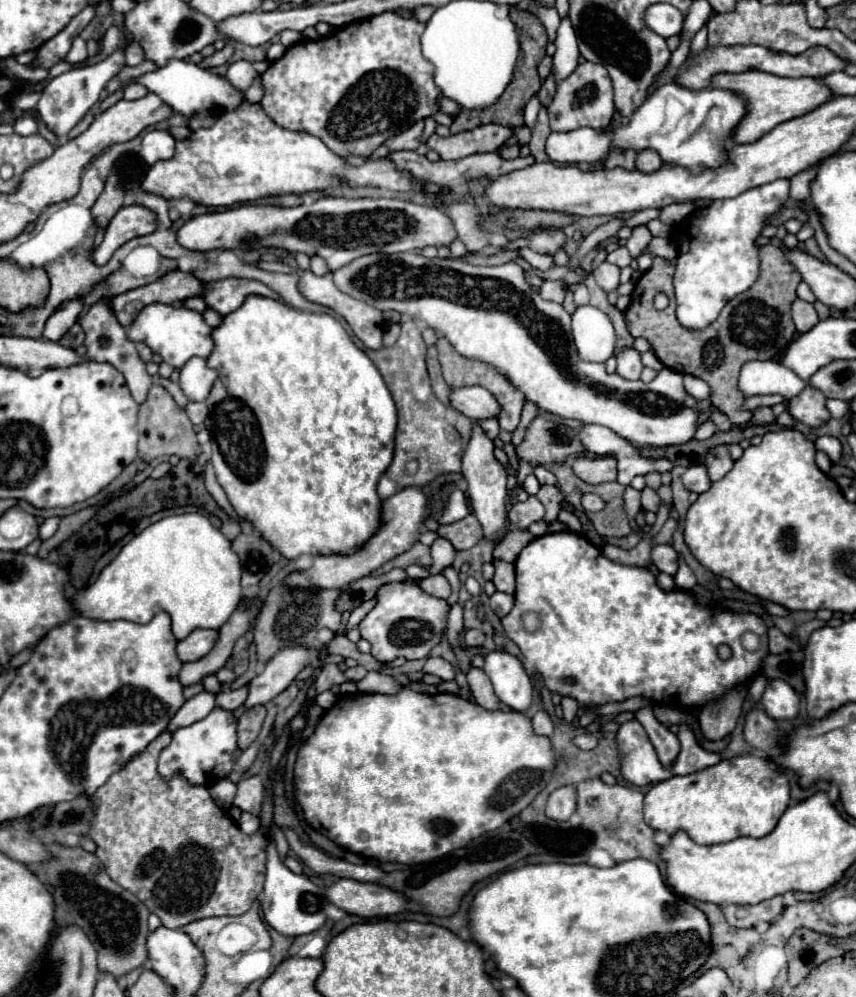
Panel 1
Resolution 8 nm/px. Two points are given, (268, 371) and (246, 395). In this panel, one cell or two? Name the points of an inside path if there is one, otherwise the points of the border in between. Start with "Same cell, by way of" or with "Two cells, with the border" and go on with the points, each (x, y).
Same cell, by way of (253, 370)

